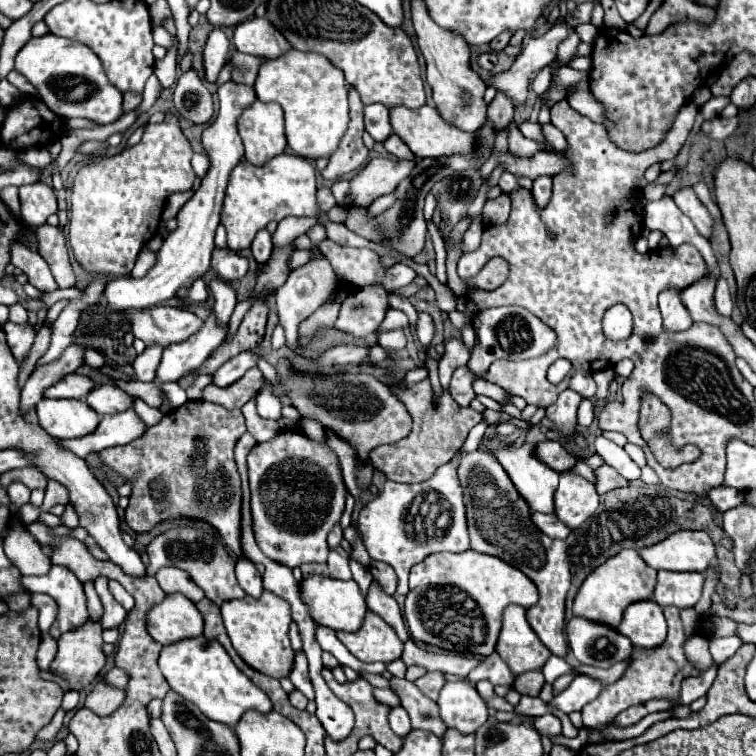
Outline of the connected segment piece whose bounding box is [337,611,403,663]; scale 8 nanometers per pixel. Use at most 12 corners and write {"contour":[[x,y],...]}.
{"contour":[[373,611],[337,639],[363,663],[391,663],[403,643]]}

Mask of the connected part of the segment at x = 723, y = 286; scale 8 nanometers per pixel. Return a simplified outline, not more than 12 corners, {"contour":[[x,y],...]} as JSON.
{"contour":[[723,277],[715,287],[715,311],[729,317],[733,299]]}

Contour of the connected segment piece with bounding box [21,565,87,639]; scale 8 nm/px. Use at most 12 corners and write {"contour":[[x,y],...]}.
{"contour":[[69,569],[21,575],[25,591],[55,599],[55,639],[87,621],[83,585]]}

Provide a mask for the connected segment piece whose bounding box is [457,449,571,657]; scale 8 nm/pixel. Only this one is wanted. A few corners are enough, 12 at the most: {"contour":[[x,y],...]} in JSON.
{"contour":[[491,453],[461,455],[471,549],[535,583],[527,621],[565,657],[565,541]]}

